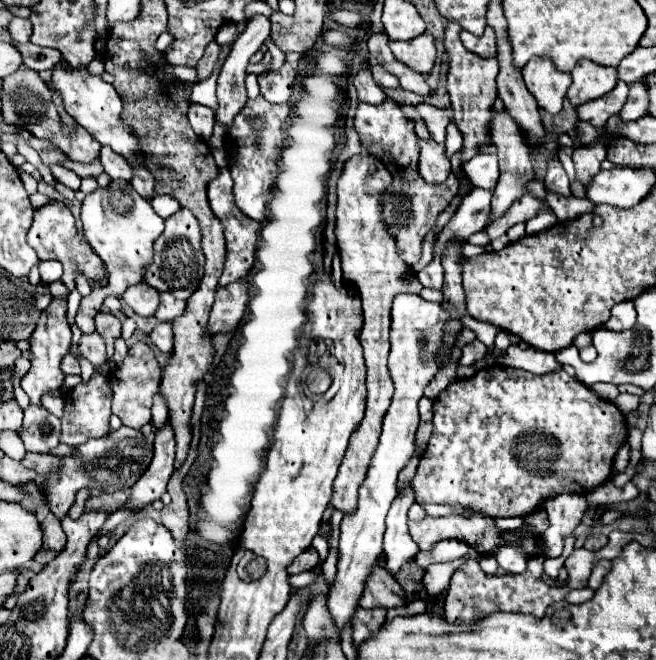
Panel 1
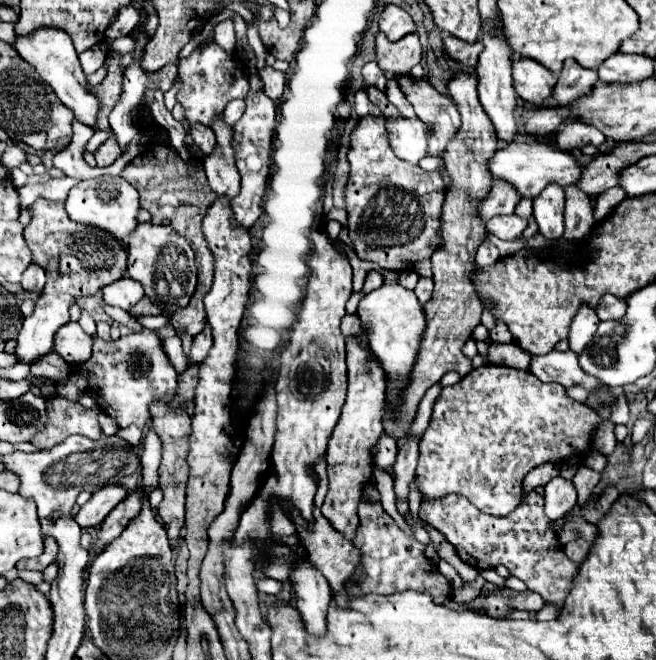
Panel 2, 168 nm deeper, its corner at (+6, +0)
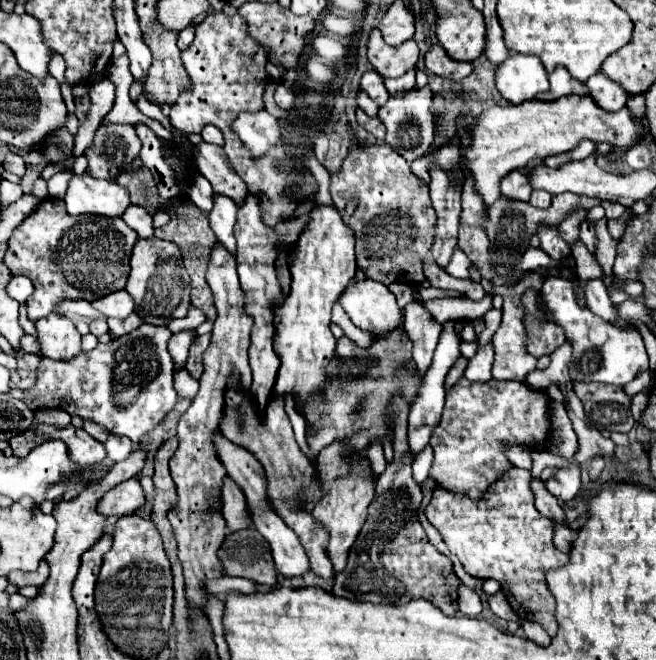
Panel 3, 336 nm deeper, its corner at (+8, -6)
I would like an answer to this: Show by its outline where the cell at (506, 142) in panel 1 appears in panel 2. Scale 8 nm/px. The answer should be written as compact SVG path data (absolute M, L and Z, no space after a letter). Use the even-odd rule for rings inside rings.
M488 20L482 28L482 56L478 58L478 94L480 94L480 102L486 110L486 114L490 116L494 128L496 128L496 136L500 142L514 142L518 138L518 126L514 120L514 110L516 110L516 92L512 86L512 58L514 58L514 50L510 48L506 36L504 36L504 24Z

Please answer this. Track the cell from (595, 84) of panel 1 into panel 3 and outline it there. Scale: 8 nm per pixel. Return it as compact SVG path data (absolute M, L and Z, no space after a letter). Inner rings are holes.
M558 66L550 74L550 94L552 98L560 98L568 94L588 94L588 86L584 82L574 80L564 66Z

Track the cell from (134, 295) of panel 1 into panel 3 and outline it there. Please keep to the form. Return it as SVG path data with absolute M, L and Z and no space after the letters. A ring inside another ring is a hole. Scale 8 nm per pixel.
M118 290L118 292L110 292L104 298L98 298L92 302L92 306L96 310L100 310L106 316L114 316L114 318L126 318L134 312L134 302L132 296L126 290Z

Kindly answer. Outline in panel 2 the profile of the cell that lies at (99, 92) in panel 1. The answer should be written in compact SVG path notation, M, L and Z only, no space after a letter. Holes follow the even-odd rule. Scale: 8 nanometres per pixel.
M38 28L30 36L16 36L14 48L18 50L18 54L28 64L32 64L36 68L36 72L42 76L42 80L52 86L52 90L62 100L62 104L66 104L82 124L86 124L86 126L94 126L96 124L96 114L98 114L98 106L100 104L88 92L86 74L80 68L78 54L76 54L74 46L72 46L70 36L66 36L66 32L62 32L58 28Z

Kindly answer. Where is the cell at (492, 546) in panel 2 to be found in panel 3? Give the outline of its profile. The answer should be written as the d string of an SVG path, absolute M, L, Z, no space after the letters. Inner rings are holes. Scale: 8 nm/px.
M510 468L486 490L486 496L480 502L474 502L468 496L452 494L438 486L430 504L424 508L424 514L442 534L448 550L462 562L470 576L498 580L512 610L522 620L542 624L542 628L554 636L558 626L556 600L548 590L544 574L550 568L568 564L570 558L554 546L554 524L536 510L530 480L530 470Z

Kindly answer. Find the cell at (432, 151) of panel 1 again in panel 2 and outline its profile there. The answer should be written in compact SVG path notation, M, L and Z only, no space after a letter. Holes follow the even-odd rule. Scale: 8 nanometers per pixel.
M388 116L386 118L390 146L396 156L406 162L418 164L424 158L428 146L428 128L430 124L422 122L420 118L406 118L406 116Z

